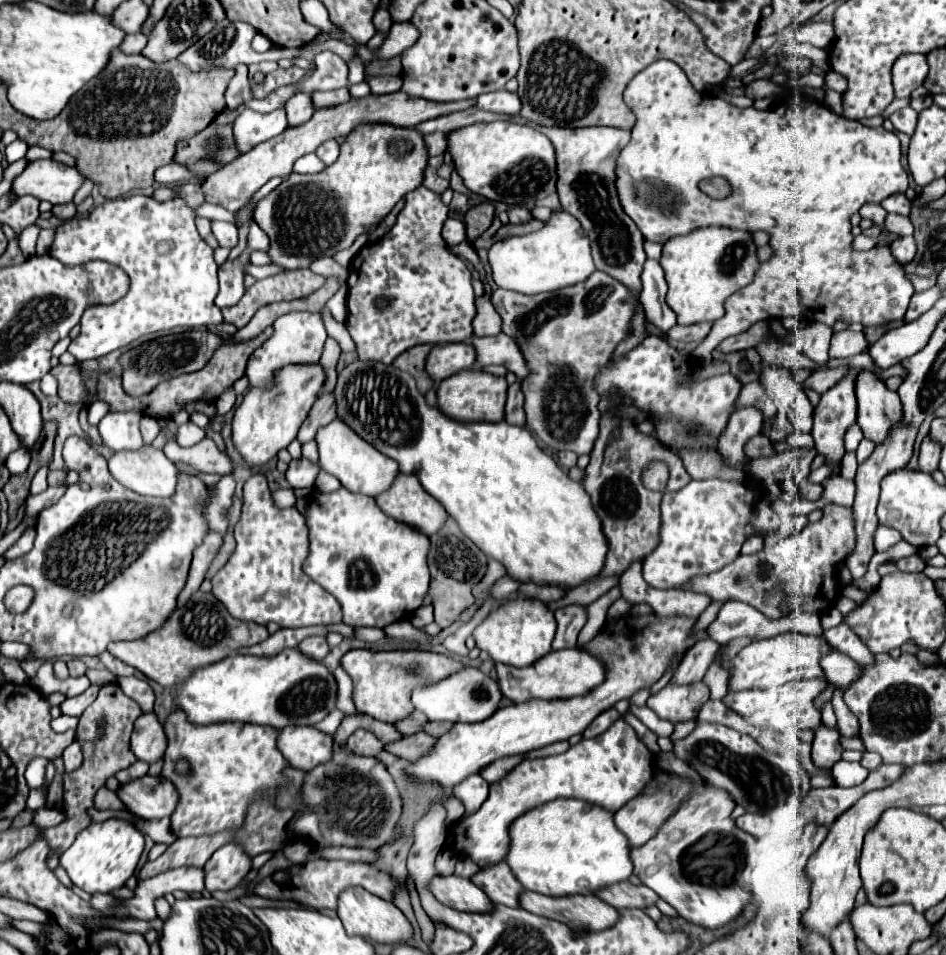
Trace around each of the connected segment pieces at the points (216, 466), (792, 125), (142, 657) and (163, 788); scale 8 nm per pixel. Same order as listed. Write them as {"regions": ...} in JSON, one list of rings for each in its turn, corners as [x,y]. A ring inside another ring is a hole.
{"regions":[[[[208,436],[190,448],[182,448],[176,442],[168,442],[164,448],[164,454],[174,464],[182,462],[186,466],[192,466],[198,474],[214,472],[214,474],[224,476],[224,474],[230,474],[230,470],[232,470],[228,456],[224,452],[220,452],[218,446],[214,444],[214,440]]],[[[658,60],[658,62],[650,64],[648,68],[644,68],[642,72],[638,72],[624,90],[624,102],[634,110],[638,120],[632,128],[632,140],[628,142],[626,148],[622,148],[620,158],[618,158],[618,192],[620,192],[624,212],[638,224],[638,228],[646,240],[664,244],[672,236],[688,234],[694,228],[700,228],[706,224],[718,224],[718,226],[728,226],[728,228],[746,228],[746,230],[766,230],[770,234],[770,246],[774,248],[774,256],[768,262],[762,262],[762,268],[758,270],[758,276],[754,278],[752,284],[738,290],[734,296],[730,296],[728,302],[732,302],[732,304],[728,304],[728,310],[736,308],[736,312],[730,312],[730,314],[740,314],[738,318],[742,318],[742,306],[746,306],[746,312],[750,314],[750,324],[754,324],[758,320],[768,320],[768,318],[792,316],[798,320],[800,316],[804,316],[806,320],[824,322],[828,326],[834,324],[834,320],[838,320],[838,318],[842,318],[846,322],[866,322],[866,326],[874,326],[874,324],[886,324],[892,320],[900,320],[904,316],[908,302],[914,294],[914,288],[912,288],[910,280],[906,278],[902,266],[890,254],[890,248],[880,248],[880,250],[872,248],[868,252],[854,252],[850,248],[850,244],[852,244],[850,216],[856,214],[860,210],[860,206],[866,202],[882,202],[886,196],[890,196],[894,192],[904,192],[908,188],[908,174],[900,164],[900,140],[894,132],[888,132],[884,126],[868,128],[854,120],[842,120],[842,116],[830,112],[821,102],[805,100],[802,97],[794,103],[790,103],[789,106],[778,106],[774,110],[756,110],[756,108],[742,110],[742,108],[730,106],[722,98],[710,96],[706,92],[696,92],[692,88],[690,80],[686,78],[684,70],[670,60],[662,60],[662,62]],[[712,176],[722,176],[732,184],[734,192],[730,198],[712,200],[698,188],[700,180],[712,178]]],[[[194,592],[190,596],[190,600],[174,610],[174,614],[154,632],[150,632],[148,636],[140,638],[140,640],[132,640],[132,642],[112,642],[108,646],[108,652],[122,660],[124,664],[140,670],[142,674],[146,674],[150,680],[158,682],[160,686],[176,686],[182,680],[186,680],[186,676],[190,676],[190,672],[198,666],[208,666],[214,664],[226,656],[230,656],[232,652],[236,652],[240,646],[250,646],[250,644],[258,644],[262,640],[268,638],[268,630],[260,624],[246,624],[250,638],[246,642],[236,642],[232,638],[232,630],[240,626],[238,620],[234,620],[230,616],[230,612],[226,610],[226,606],[212,594],[212,592]]],[[[142,776],[120,786],[118,796],[132,814],[144,820],[170,818],[178,806],[176,786],[162,776]]]]}

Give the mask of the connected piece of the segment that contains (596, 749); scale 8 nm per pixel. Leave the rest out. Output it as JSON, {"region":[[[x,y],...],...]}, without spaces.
{"region":[[[618,718],[604,734],[594,740],[580,740],[568,752],[548,758],[524,760],[500,782],[490,784],[490,796],[482,808],[456,824],[446,848],[454,854],[464,852],[480,868],[506,862],[510,852],[510,826],[512,822],[550,800],[556,798],[580,798],[608,810],[618,812],[626,800],[638,796],[654,776],[654,754],[638,738],[636,730]]]}

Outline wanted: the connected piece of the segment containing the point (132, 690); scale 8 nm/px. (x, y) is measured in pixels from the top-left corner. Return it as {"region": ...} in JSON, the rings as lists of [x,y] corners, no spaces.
{"region":[[[118,678],[118,684],[122,688],[122,692],[130,698],[136,700],[136,704],[142,708],[142,712],[152,712],[154,706],[154,692],[150,688],[148,682],[138,680],[138,678]]]}

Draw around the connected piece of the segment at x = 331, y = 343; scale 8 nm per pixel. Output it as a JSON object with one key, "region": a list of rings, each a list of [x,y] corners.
{"region":[[[328,337],[324,350],[320,359],[320,363],[324,367],[326,373],[326,380],[319,396],[334,389],[337,380],[336,366],[341,354],[339,344],[331,337]]]}

